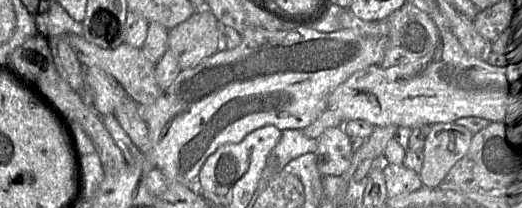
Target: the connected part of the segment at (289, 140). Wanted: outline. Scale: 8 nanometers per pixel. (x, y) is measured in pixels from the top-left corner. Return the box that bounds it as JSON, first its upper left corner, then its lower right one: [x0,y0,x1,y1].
[265,130,317,182]

